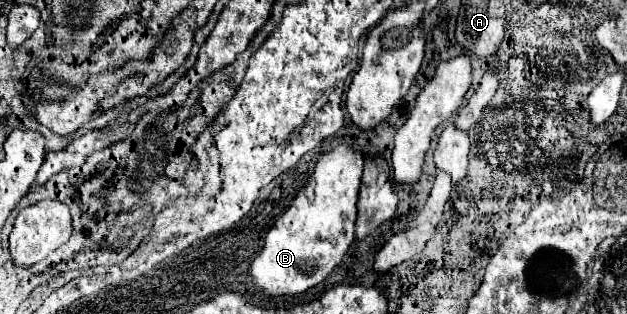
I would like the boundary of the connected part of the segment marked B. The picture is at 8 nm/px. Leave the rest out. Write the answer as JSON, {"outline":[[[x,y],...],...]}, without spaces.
{"outline":[[[341,145],[327,153],[323,153],[317,163],[311,179],[305,187],[299,189],[291,205],[283,215],[277,217],[273,227],[265,237],[265,247],[259,257],[251,263],[249,275],[253,277],[257,289],[269,293],[271,297],[277,295],[297,295],[315,285],[319,285],[323,275],[333,271],[333,259],[343,259],[351,241],[355,239],[355,219],[357,219],[357,197],[363,173],[363,153],[357,145]]]}

